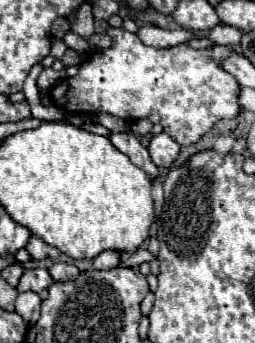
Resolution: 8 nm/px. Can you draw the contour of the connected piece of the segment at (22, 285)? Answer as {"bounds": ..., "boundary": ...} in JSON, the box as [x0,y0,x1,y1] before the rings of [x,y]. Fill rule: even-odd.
{"bounds":[17,269,53,293],"boundary":[[[29,269],[21,275],[21,279],[17,283],[17,291],[19,293],[25,293],[25,291],[39,293],[39,291],[47,289],[51,283],[53,283],[53,279],[49,277],[47,269]]]}

